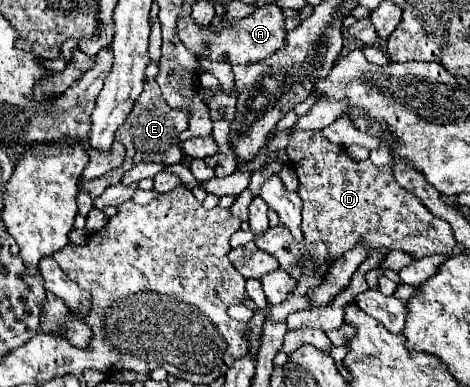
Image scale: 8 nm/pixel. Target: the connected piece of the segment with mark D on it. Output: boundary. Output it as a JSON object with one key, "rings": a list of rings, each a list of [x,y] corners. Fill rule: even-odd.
{"rings":[[[293,132],[287,144],[287,156],[291,166],[299,176],[299,190],[297,194],[303,200],[303,222],[301,232],[305,242],[323,240],[329,246],[329,256],[335,260],[343,252],[351,250],[359,240],[365,240],[371,248],[393,248],[405,250],[415,258],[423,258],[429,254],[451,254],[451,228],[441,218],[433,216],[417,196],[405,192],[397,180],[393,180],[393,168],[377,168],[371,160],[355,162],[347,156],[341,144],[331,144],[321,132]]]}

